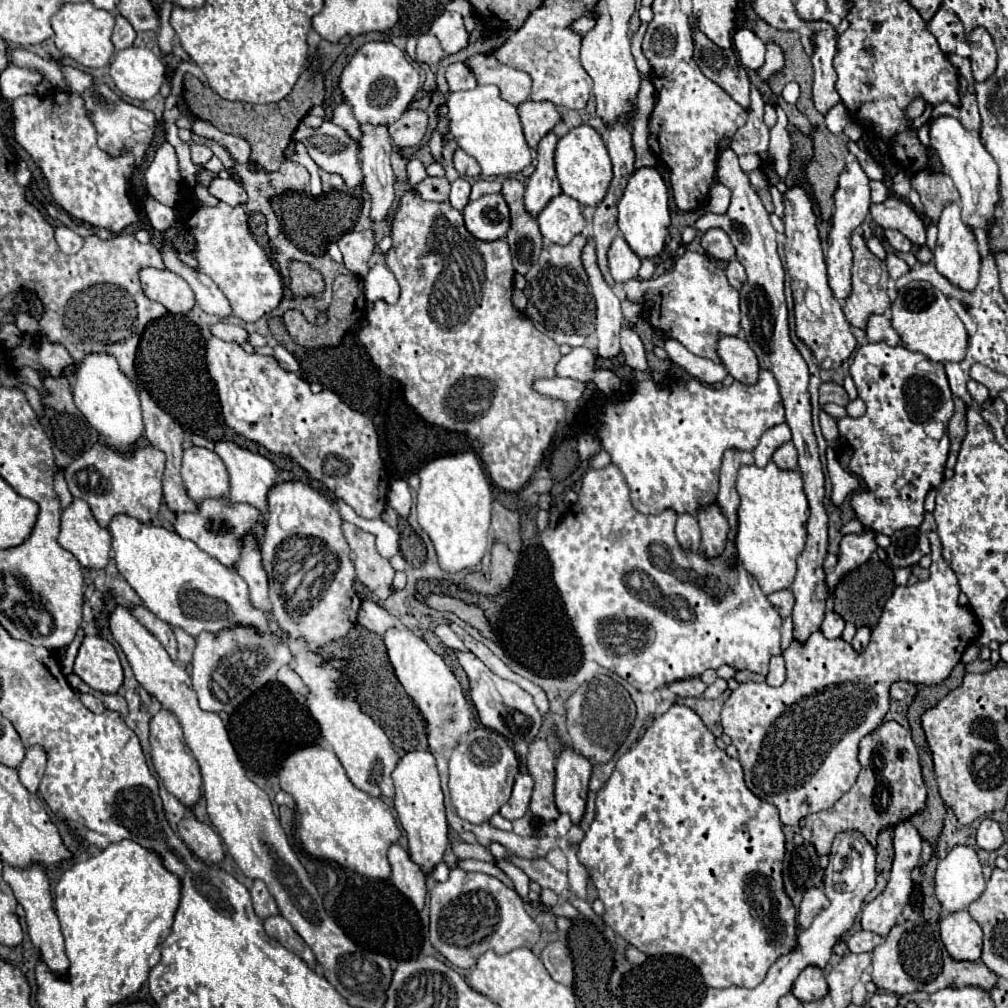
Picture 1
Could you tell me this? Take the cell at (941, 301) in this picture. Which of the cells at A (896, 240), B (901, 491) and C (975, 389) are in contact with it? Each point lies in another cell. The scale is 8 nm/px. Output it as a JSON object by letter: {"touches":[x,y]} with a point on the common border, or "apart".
{"A":"apart","B":{"touches":[920,353]},"C":"apart"}

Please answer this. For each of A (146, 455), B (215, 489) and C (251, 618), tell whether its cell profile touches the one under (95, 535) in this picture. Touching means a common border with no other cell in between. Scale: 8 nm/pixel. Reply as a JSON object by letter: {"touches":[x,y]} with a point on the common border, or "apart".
{"A":{"touches":[91,511]},"B":"apart","C":{"touches":[111,542]}}

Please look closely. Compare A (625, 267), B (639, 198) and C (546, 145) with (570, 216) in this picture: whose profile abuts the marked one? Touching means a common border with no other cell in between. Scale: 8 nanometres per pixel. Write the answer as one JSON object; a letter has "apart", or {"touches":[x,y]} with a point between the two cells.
{"A":"apart","B":"apart","C":{"touches":[548,203]}}

